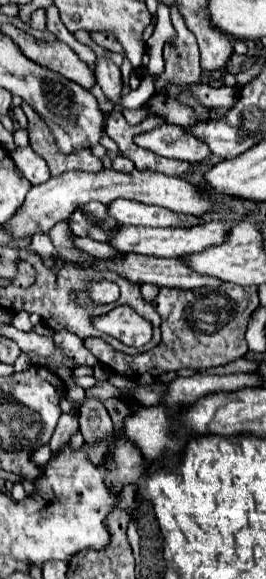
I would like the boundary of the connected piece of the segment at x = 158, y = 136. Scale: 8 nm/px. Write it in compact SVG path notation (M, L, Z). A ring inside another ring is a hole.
M164 124L164 126L154 128L152 132L136 136L134 142L142 148L152 150L158 156L188 160L192 164L212 158L212 152L206 146L206 142L202 142L194 134L190 134L184 126Z

